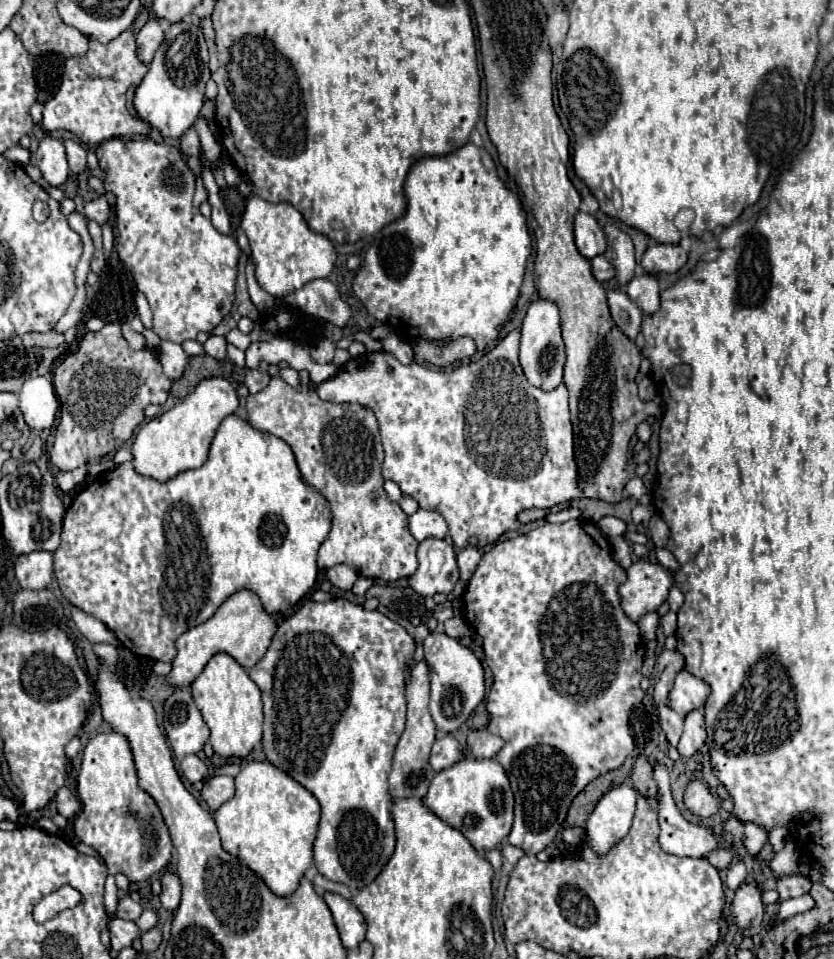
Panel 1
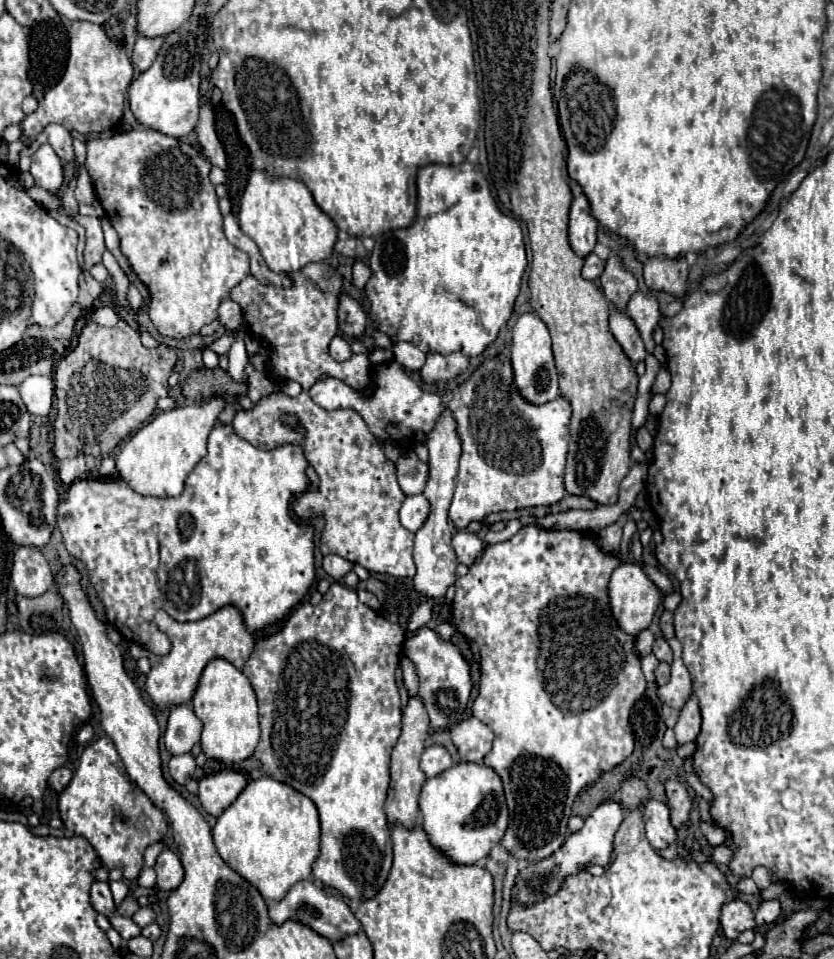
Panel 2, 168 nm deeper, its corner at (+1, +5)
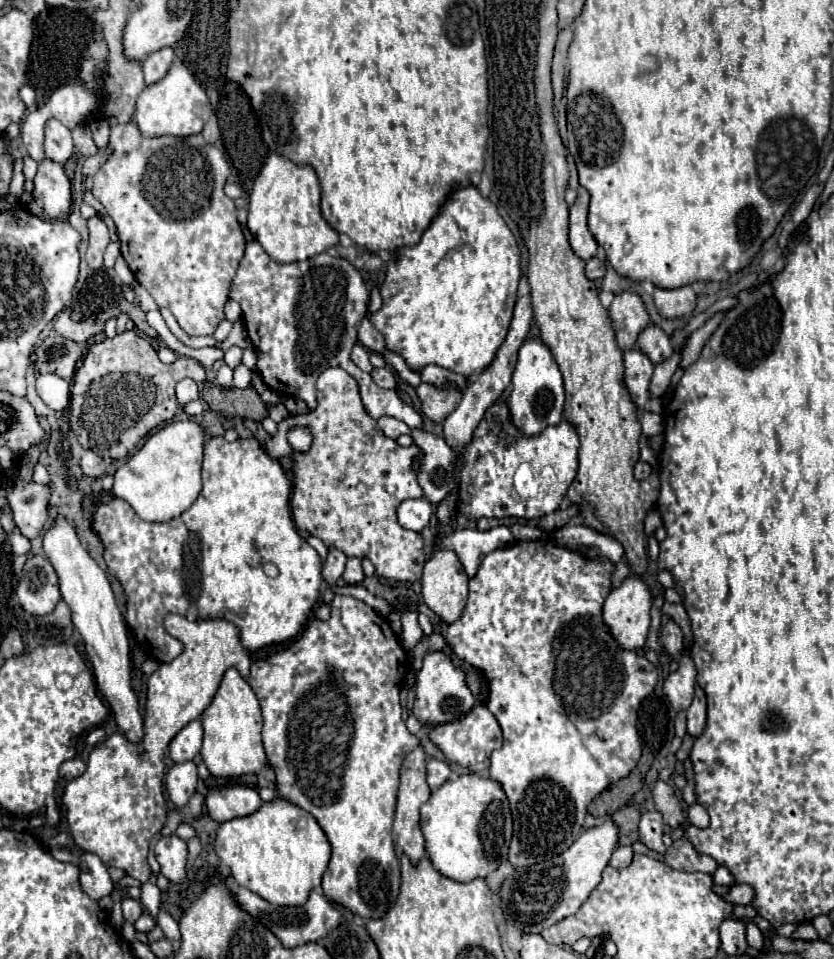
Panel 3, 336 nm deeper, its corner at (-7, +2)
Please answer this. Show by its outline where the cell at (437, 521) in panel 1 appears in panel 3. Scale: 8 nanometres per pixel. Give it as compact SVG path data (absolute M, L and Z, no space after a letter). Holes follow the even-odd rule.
M425 497L407 499L397 509L397 519L401 527L411 529L415 533L419 533L429 523L431 517L433 517L433 505Z

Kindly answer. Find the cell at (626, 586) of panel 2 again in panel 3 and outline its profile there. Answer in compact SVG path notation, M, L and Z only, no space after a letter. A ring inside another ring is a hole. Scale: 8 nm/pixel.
M637 575L623 579L623 583L607 595L603 605L603 619L607 621L607 625L611 625L611 633L619 641L619 645L623 645L625 649L643 649L651 625L651 605L653 605L651 589Z

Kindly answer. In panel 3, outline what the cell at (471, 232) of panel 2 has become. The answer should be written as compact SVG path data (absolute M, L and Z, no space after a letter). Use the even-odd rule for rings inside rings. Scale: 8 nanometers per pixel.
M457 185L437 217L431 221L421 241L413 247L399 247L391 251L387 275L381 285L383 307L371 315L371 323L385 337L387 349L401 355L411 369L419 371L429 363L471 377L475 371L485 369L511 325L513 307L517 301L517 285L521 279L521 251L517 241L497 213L497 207L483 197L473 185Z

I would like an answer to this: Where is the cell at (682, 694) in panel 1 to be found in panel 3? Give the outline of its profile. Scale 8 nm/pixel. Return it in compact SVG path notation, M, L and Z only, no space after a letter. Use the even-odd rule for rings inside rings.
M685 651L679 661L679 669L671 673L665 683L663 683L663 693L671 701L671 707L675 711L687 711L691 701L693 701L693 691L695 691L695 679L697 679L697 669L695 663Z

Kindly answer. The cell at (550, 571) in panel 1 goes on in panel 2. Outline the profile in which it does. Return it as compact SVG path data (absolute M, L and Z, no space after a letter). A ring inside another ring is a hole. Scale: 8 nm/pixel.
M523 526L511 540L493 544L485 550L483 560L479 564L473 564L469 572L455 582L455 598L453 598L453 612L449 622L455 626L455 630L465 636L469 642L475 642L479 646L481 654L481 680L479 680L479 696L473 702L473 716L485 722L489 728L495 732L493 748L485 756L485 764L491 766L505 788L505 800L509 806L511 822L509 828L501 840L501 844L515 856L517 860L527 860L527 862L537 862L561 848L565 842L565 836L569 832L567 822L571 816L571 806L575 796L589 784L593 784L601 774L613 770L617 764L621 764L627 756L633 752L633 732L629 724L629 712L645 692L645 676L641 670L641 660L637 658L635 652L635 638L625 634L611 610L609 610L609 596L607 596L607 584L611 578L611 572L619 566L621 562L605 554L595 546L589 534L577 532L577 530L543 530L537 526Z

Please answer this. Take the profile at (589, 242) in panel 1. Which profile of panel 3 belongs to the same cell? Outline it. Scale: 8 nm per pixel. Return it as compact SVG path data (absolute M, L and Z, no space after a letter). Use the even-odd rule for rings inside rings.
M579 187L577 193L579 193L579 197L571 205L571 217L569 217L569 243L577 257L581 257L583 261L589 261L591 257L595 257L599 245L587 225L589 193L583 187Z

